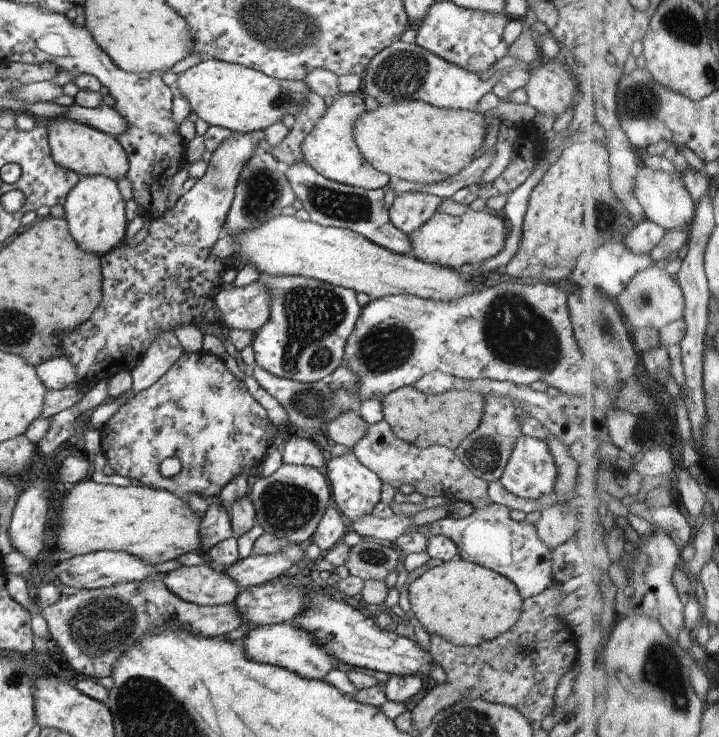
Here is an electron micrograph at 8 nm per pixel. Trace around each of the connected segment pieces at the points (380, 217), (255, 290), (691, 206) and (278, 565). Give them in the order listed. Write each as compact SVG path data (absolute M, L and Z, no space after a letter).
M302 162L287 166L286 178L290 180L296 198L302 202L302 208L310 214L310 221L325 227L350 229L365 236L380 248L386 248L398 254L411 253L408 235L398 230L390 220L389 210L384 206L383 189L364 190L342 184L322 176L313 167Z
M258 280L243 287L223 286L213 305L220 310L219 324L223 329L254 333L270 316L270 290Z
M642 166L636 180L636 196L646 208L648 219L664 226L667 229L689 228L696 220L698 201L694 200L692 192L686 186L686 173L671 173L659 171L655 168Z
M290 543L276 554L254 555L240 559L228 566L224 572L240 586L248 588L261 585L267 581L283 579L282 572L286 572L298 560L302 560L305 545Z

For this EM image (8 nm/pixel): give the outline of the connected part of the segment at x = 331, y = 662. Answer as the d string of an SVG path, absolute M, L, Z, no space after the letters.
M292 623L258 626L256 629L250 630L239 643L242 645L242 648L244 648L244 654L246 654L248 660L254 660L254 662L258 660L260 664L269 664L285 668L286 670L294 672L294 674L298 674L298 676L307 678L308 680L324 680L324 676L326 676L330 670L335 668L336 659L324 652L324 647L320 646L320 644L314 640L314 634L308 634L308 632L300 630L300 628L294 628Z

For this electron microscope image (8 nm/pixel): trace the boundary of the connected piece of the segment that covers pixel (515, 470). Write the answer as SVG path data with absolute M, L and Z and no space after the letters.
M520 435L499 481L510 494L515 494L518 498L536 500L554 492L557 476L556 457L550 453L547 443L534 437Z

